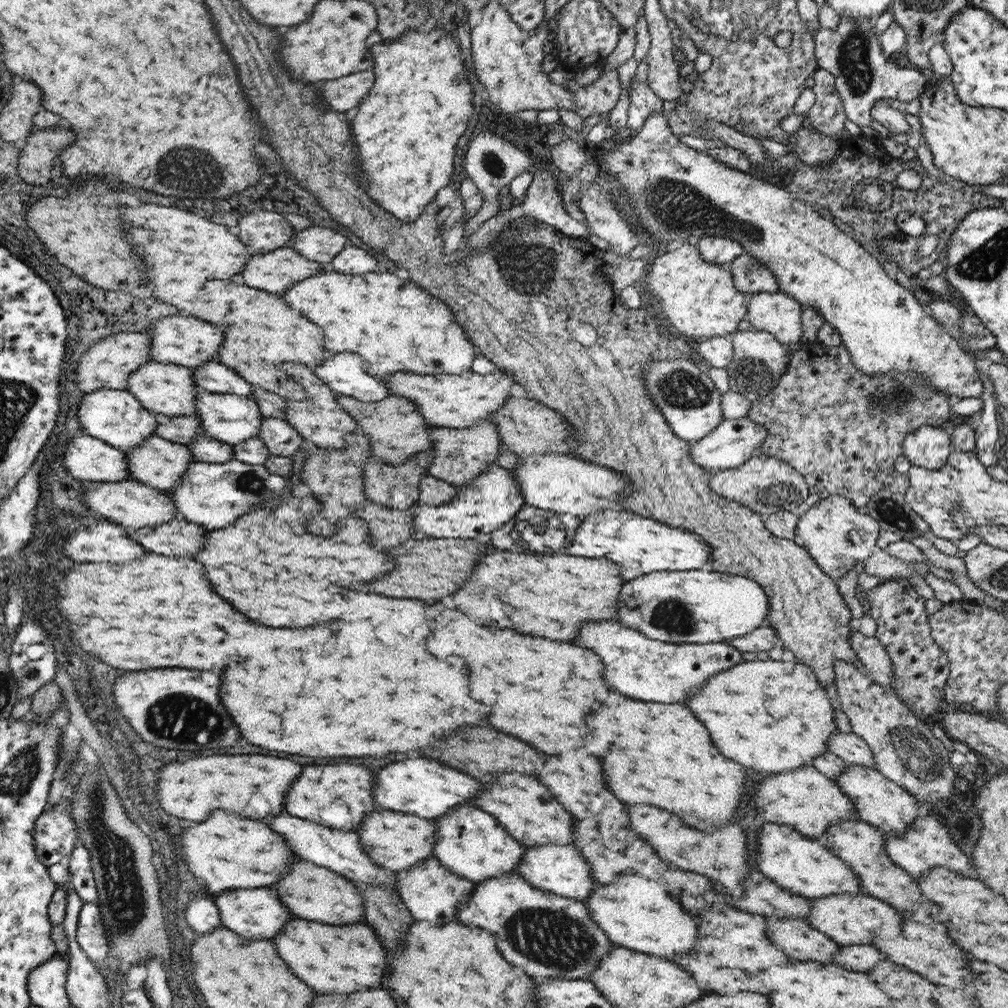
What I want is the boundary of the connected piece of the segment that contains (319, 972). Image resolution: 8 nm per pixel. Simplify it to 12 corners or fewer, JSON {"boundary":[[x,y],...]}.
{"boundary":[[293,917],[272,942],[318,994],[380,988],[366,922]]}

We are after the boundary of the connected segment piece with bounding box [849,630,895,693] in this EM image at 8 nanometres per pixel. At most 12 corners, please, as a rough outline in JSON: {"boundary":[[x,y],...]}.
{"boundary":[[860,630],[849,641],[866,673],[895,693],[893,665],[883,644]]}

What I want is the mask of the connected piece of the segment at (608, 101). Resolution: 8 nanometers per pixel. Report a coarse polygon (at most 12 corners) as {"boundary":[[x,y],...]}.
{"boundary":[[617,69],[572,92],[584,118],[609,112],[622,88]]}

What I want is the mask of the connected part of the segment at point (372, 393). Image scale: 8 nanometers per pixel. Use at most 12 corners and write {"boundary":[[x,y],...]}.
{"boundary":[[333,353],[312,370],[345,398],[391,396],[359,354]]}

